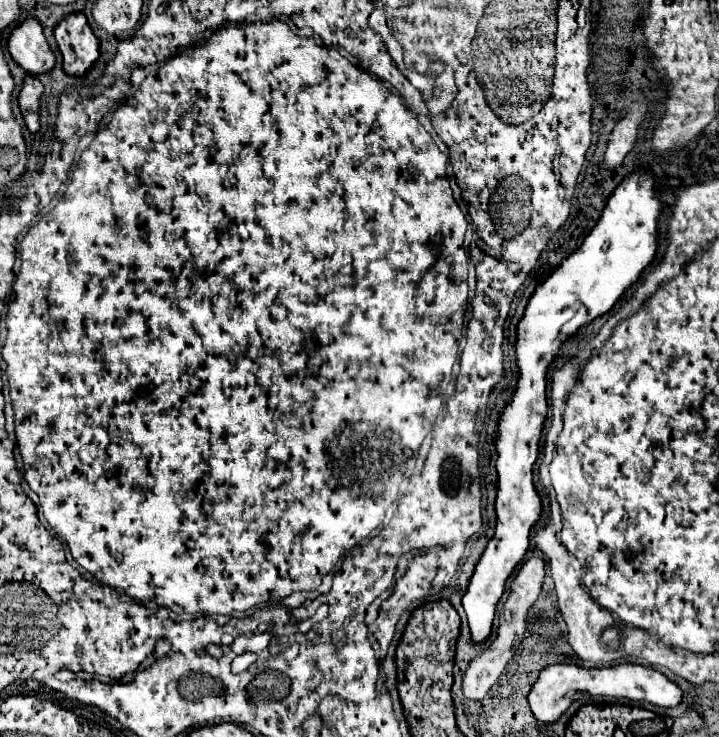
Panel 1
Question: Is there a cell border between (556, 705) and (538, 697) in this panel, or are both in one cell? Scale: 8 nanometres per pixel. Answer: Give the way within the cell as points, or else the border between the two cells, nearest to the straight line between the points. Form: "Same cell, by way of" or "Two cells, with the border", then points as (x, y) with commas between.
Same cell, by way of (547, 699)

